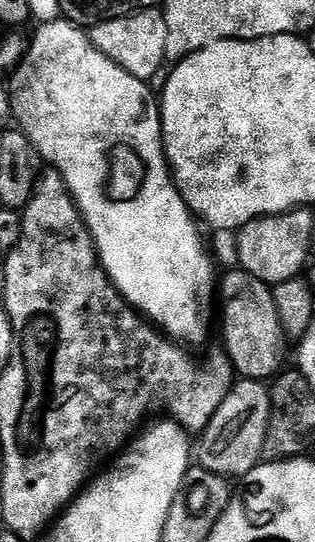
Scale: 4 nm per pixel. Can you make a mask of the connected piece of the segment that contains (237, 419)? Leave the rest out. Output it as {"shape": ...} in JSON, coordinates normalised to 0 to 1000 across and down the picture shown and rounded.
{"shape":[[[771,697],[746,705],[714,725],[705,749],[648,790],[632,806],[635,819],[622,823],[622,849],[663,876],[733,884],[784,880],[835,851],[863,755],[860,721],[841,707]]]}

